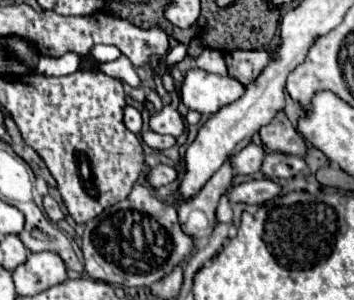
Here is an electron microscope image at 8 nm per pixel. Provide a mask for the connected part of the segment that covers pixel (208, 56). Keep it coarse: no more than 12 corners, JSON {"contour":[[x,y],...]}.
{"contour":[[204,49],[196,65],[204,71],[226,75],[222,53]]}

